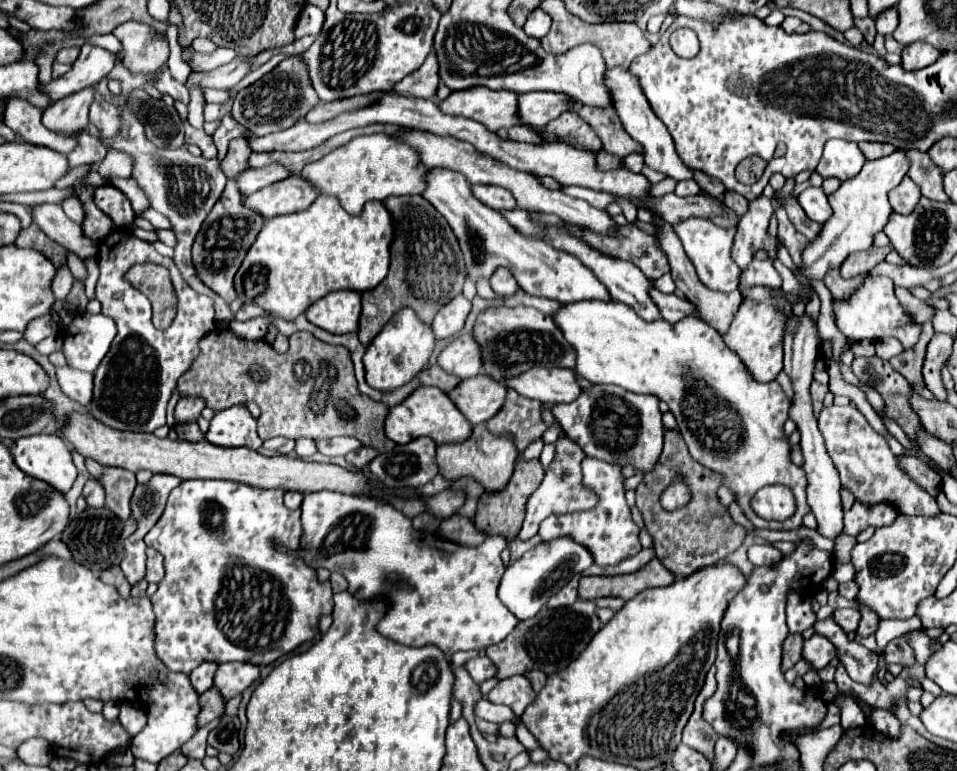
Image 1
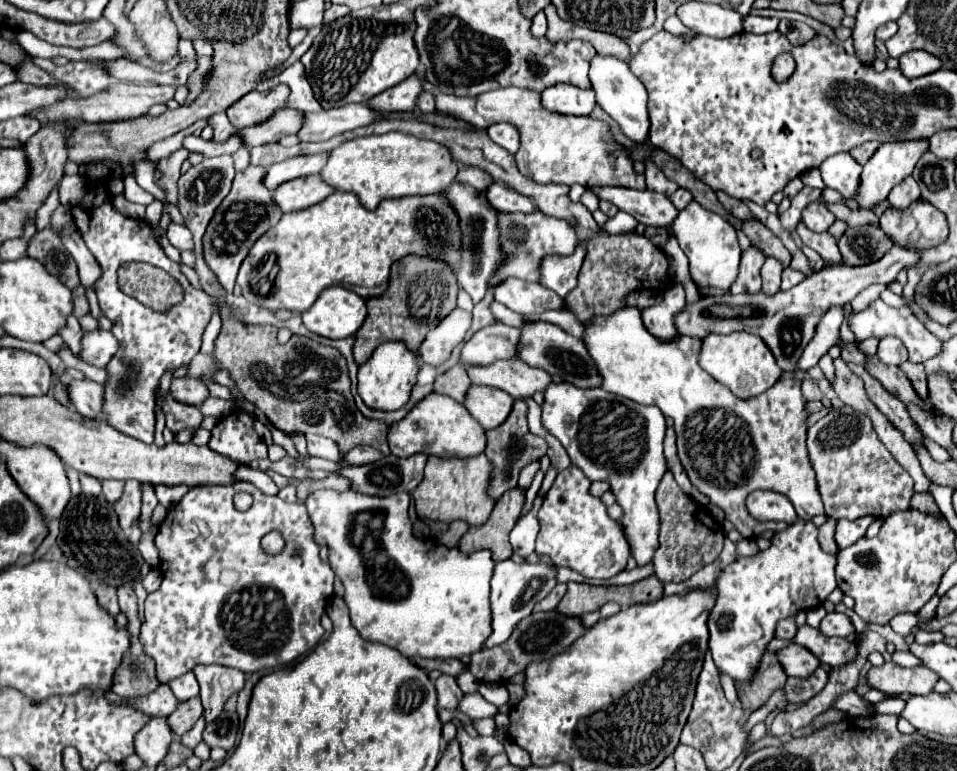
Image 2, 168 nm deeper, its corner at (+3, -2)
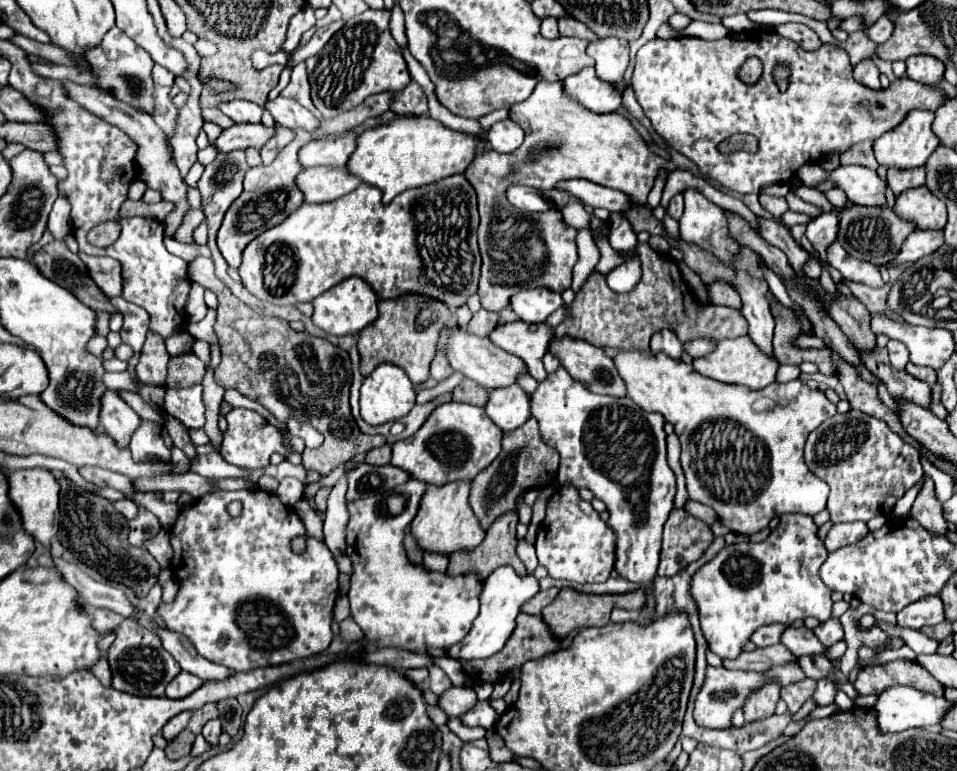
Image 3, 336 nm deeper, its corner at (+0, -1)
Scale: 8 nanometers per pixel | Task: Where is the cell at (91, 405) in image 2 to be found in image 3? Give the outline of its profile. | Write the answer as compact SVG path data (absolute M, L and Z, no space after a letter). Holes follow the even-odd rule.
M107 389L103 393L99 423L105 433L117 441L119 447L127 447L133 431L139 425L139 415L115 391Z

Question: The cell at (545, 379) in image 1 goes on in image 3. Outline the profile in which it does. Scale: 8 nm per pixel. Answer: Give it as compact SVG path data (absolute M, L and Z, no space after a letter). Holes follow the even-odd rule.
M443 329L437 347L445 347L447 359L455 371L463 373L467 379L479 383L485 389L497 389L497 387L513 385L513 383L517 383L519 375L529 373L523 359L509 355L507 351L495 347L487 337L475 337L463 329Z

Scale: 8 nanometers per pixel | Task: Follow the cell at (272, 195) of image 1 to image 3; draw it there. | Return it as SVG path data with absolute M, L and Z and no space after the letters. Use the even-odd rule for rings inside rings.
M309 167L297 175L295 183L299 191L303 191L305 203L335 201L361 185L361 181L349 175L347 169L331 167Z

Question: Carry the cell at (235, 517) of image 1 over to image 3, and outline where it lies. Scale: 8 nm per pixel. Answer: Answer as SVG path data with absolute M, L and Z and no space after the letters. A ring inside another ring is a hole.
M261 489L215 491L181 509L169 533L173 547L171 569L179 581L179 591L171 603L159 603L157 607L165 629L185 635L201 657L225 665L231 671L275 667L327 649L333 639L331 615L339 571L331 551L315 537L307 537L307 551L295 555L291 551L291 539L299 535L307 535L307 531L295 509L285 507L277 495ZM233 499L243 501L241 517L231 517L227 511Z

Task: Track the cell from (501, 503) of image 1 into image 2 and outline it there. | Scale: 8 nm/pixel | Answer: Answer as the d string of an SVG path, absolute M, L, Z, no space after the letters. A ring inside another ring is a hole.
M514 488L512 492L504 492L504 496L496 502L488 522L482 524L480 528L468 528L468 532L458 542L458 550L464 554L476 550L490 550L494 562L508 560L512 556L508 534L518 522L522 506L524 506L522 490Z

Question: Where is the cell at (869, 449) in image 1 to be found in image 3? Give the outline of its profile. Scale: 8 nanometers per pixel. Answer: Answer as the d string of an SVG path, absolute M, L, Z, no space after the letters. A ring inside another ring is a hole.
M855 409L829 417L809 433L805 463L811 473L831 487L827 509L833 523L867 523L875 515L889 515L893 505L907 493L907 489L917 485L923 477L917 449L903 443L903 439L895 435L881 419L863 415L863 411Z

